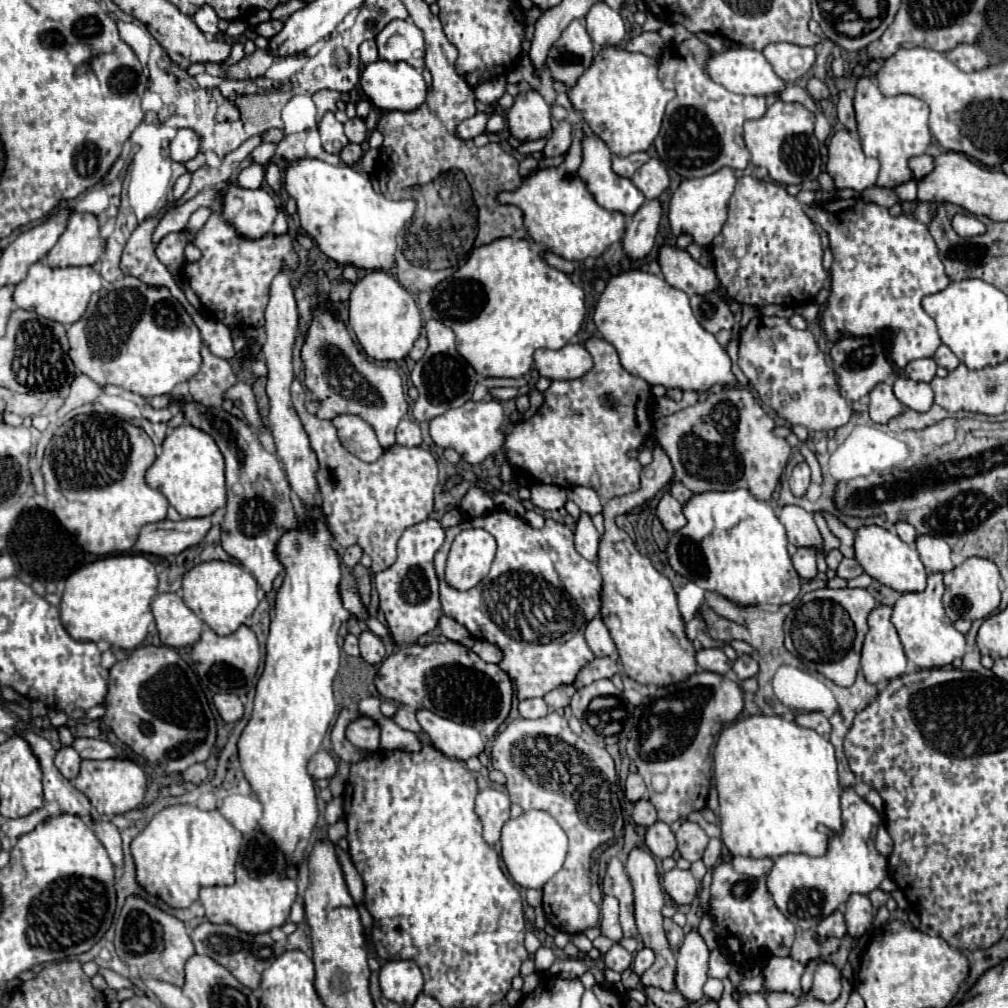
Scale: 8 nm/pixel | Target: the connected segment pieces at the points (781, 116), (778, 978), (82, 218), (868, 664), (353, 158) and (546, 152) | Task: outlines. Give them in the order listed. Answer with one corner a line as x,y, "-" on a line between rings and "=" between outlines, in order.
777,100
771,104
763,118
745,122
745,144
751,152
751,162
755,166
767,168
769,176
779,184
807,184
815,180
821,172
819,142
813,134
815,114
797,102
=
773,956
767,966
763,968
765,974
765,990
775,992
789,992
793,996
801,994
801,974
805,966
791,956
=
73,212
69,216
65,232
57,244
45,256
51,268
65,266
93,266
103,254
103,242
99,240
99,222
93,214
=
877,606
869,614
869,632
863,644
861,670
869,684
883,686
907,672
907,656
891,624
891,608
=
347,144
345,150
341,152
341,158
347,166
355,166
361,160
361,156
363,156
363,152
361,152
359,144
=
561,120
557,124
557,128
551,132
545,148
543,148
543,156
545,158
553,158
559,154
565,154
571,146
571,124
567,120

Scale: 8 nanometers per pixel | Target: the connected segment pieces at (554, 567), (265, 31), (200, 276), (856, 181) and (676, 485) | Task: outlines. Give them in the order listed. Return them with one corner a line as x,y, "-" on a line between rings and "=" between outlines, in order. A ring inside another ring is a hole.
493,512
481,518
467,518
459,526
447,528
447,538
441,550
435,554
435,570
441,582
441,606
443,614
457,620
461,626
469,630
473,638
487,640
501,648
503,660
499,668
509,674
515,682
517,698
527,700
535,696
545,696
549,690
555,690
565,684
573,684
577,672
587,666
595,656
585,642
585,626
591,618
599,614
599,590
601,590
601,574
597,564
585,560
573,544
573,530
567,528
563,522
545,520
543,528
533,528
525,524
523,518
511,516
507,512
-
469,528
483,528
497,540
497,554
491,564
489,574
471,590
455,590
445,580
445,560
451,548
451,542
461,530
=
269,20
269,22
263,22
257,26
257,34
265,36
267,40
271,40
275,34
279,34
279,30
283,28
283,22
281,20
=
219,208
195,234
193,246
197,246
203,256
197,262
185,260
183,278
199,296
209,316
229,328
261,328
265,324
265,308
269,302
271,280
281,270
293,272
299,268
299,256
289,234
275,236
273,232
269,232
261,238
247,238
223,218
223,210
=
839,130
829,142
827,172
839,190
853,188
863,192
865,188
875,186
879,162
863,152
859,138
853,138
847,130
=
677,480
671,482
671,496
677,498
681,504
685,504
685,498
691,498
691,494
693,492
689,488
685,488
681,482
677,482

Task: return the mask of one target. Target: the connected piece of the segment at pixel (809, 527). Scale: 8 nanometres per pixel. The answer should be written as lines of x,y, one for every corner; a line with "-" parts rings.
783,506
779,520
787,530
787,538
797,548
815,548
817,554
825,554
823,536
809,512
799,506

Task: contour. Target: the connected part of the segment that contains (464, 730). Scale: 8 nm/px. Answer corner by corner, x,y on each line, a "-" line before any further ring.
417,710
417,722
429,734
433,746
447,758
467,760
485,748
483,736
467,724
459,724
433,714
431,710

